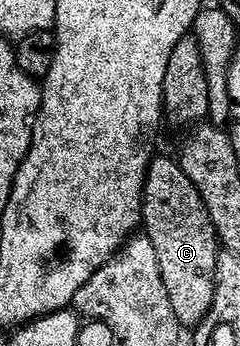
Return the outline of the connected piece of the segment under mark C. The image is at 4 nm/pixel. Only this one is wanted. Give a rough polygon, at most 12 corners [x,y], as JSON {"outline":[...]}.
{"outline":[[176,157],[149,159],[143,230],[182,327],[217,283],[217,229]]}

